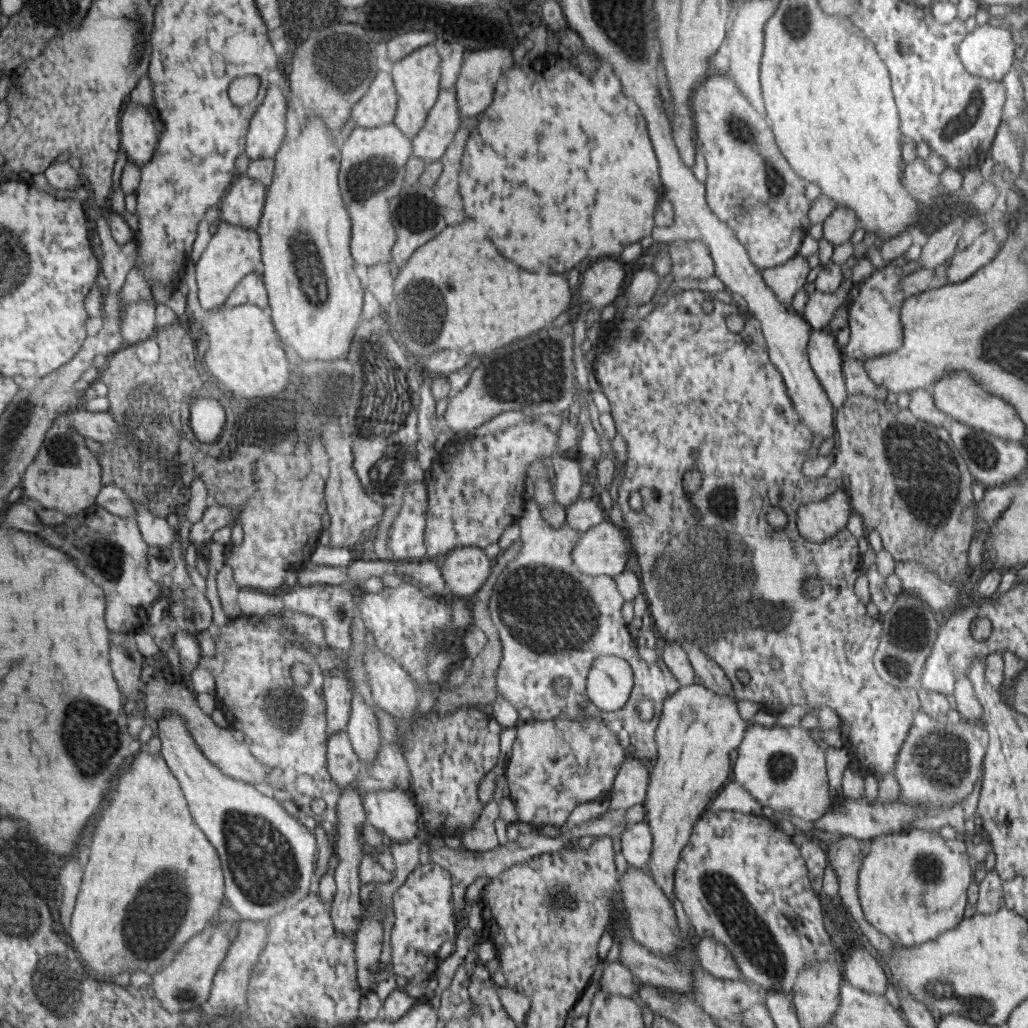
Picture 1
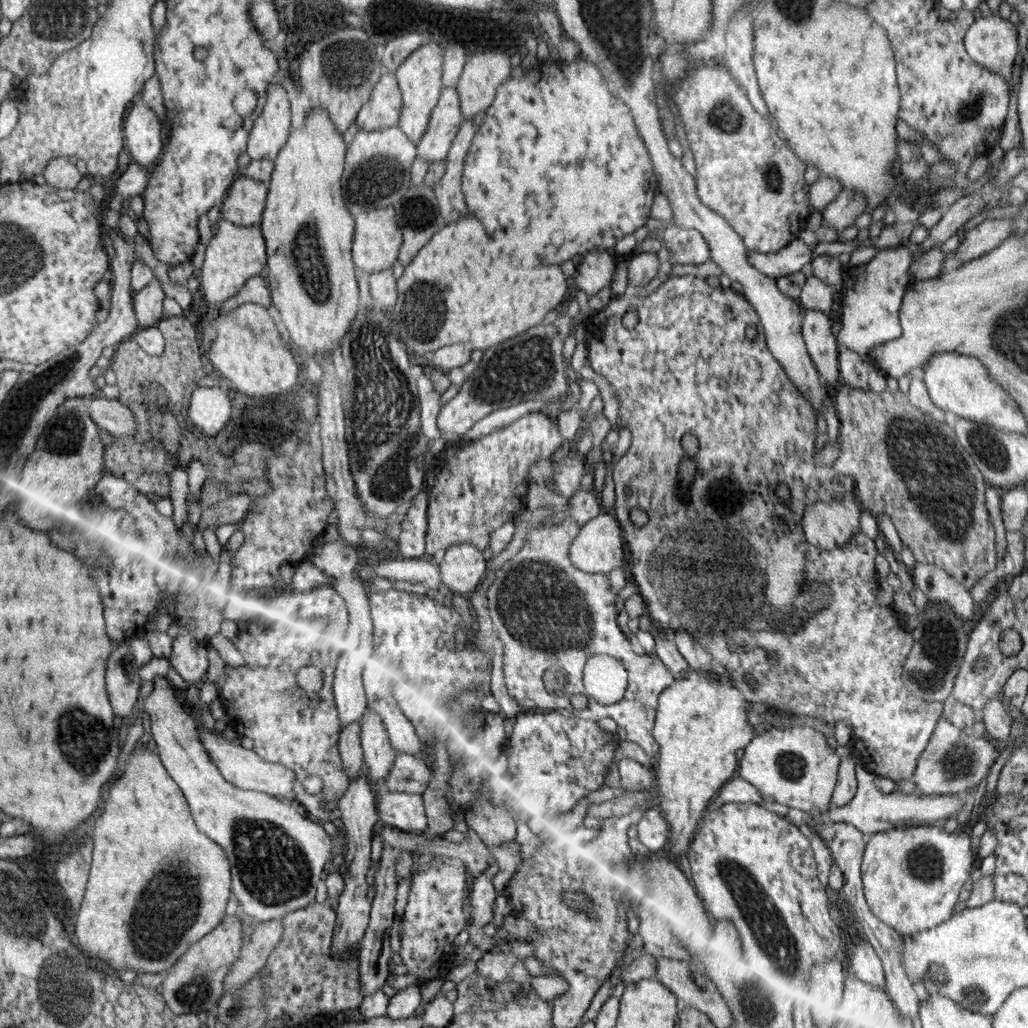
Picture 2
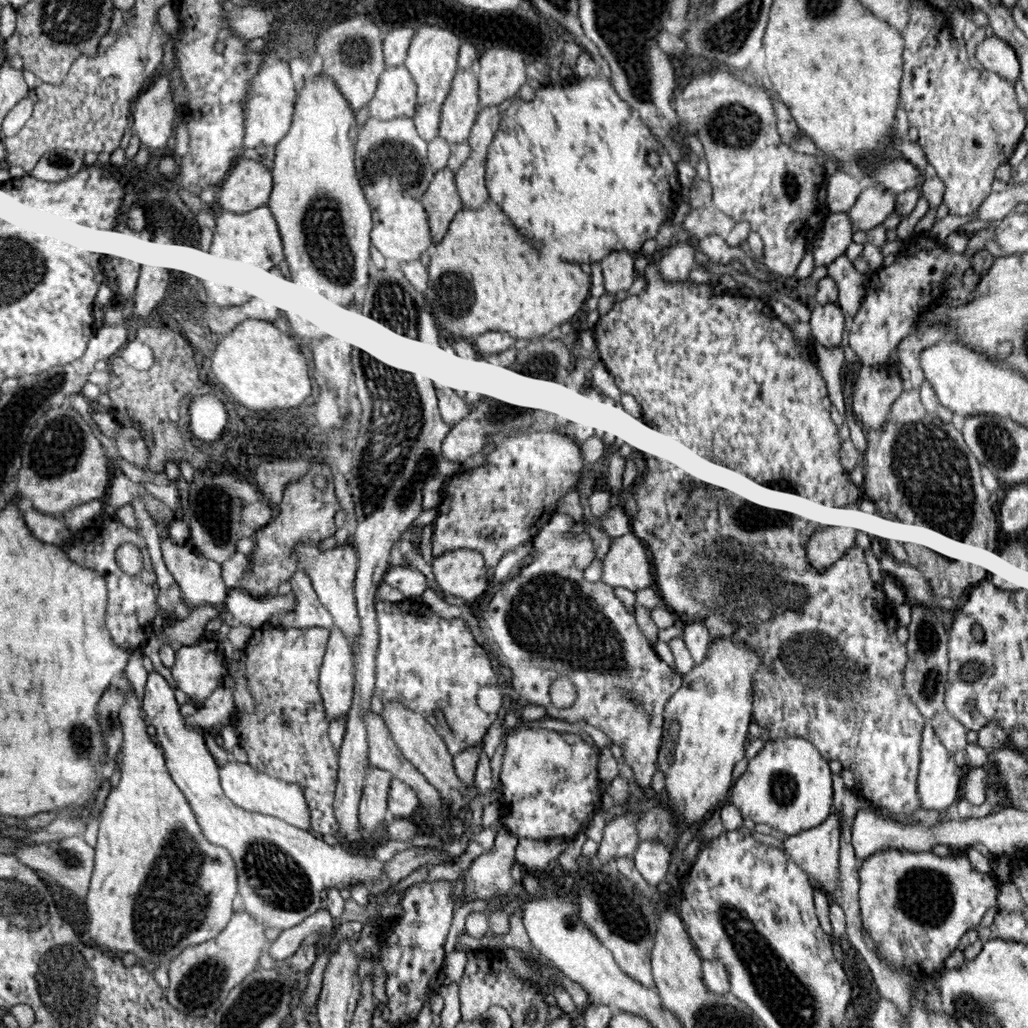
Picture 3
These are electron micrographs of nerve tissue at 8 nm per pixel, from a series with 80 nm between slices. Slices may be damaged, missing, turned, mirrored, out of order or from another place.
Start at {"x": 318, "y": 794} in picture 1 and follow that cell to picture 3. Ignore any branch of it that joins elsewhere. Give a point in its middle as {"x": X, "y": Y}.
{"x": 288, "y": 737}

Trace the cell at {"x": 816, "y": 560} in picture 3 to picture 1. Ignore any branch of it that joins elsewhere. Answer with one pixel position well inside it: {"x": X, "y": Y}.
{"x": 818, "y": 522}

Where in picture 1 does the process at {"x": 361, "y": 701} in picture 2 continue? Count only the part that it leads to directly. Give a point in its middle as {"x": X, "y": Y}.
{"x": 339, "y": 694}

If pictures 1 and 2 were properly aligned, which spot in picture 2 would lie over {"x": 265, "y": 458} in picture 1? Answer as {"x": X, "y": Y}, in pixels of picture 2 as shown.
{"x": 263, "y": 455}

